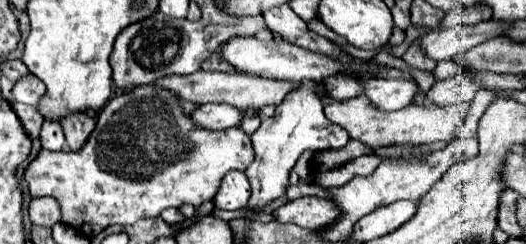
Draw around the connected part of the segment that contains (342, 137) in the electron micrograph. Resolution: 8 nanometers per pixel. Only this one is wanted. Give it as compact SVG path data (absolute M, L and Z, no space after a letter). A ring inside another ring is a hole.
M301 80L293 92L285 96L285 100L277 106L275 114L271 118L263 118L257 132L251 136L253 148L255 148L255 160L245 170L253 194L247 202L247 208L253 210L257 206L265 206L275 198L281 198L285 194L285 188L289 186L289 172L297 164L299 156L307 150L329 150L329 148L341 148L349 142L349 136L343 128L337 124L331 124L323 114L323 96L321 96L321 84L315 80Z

